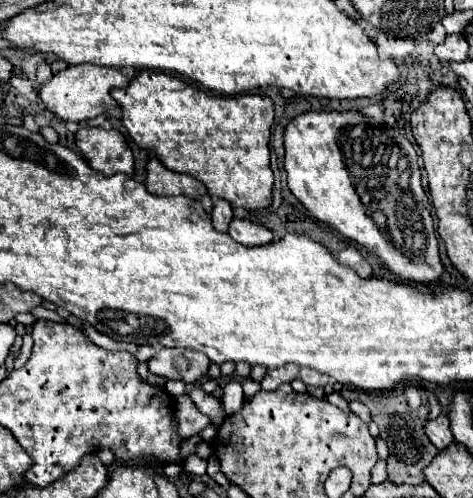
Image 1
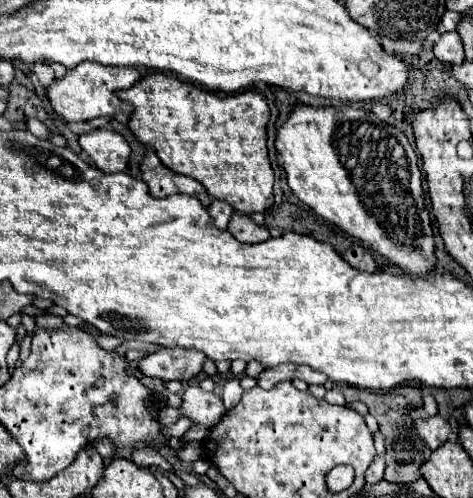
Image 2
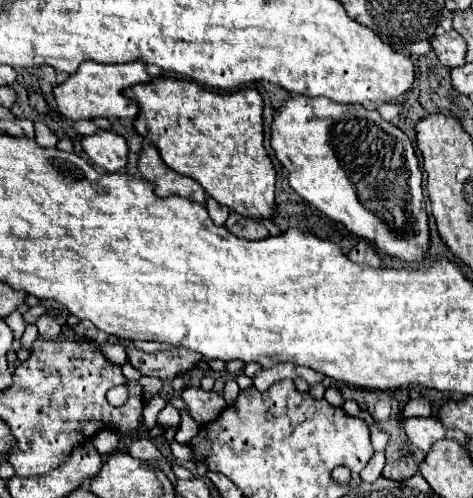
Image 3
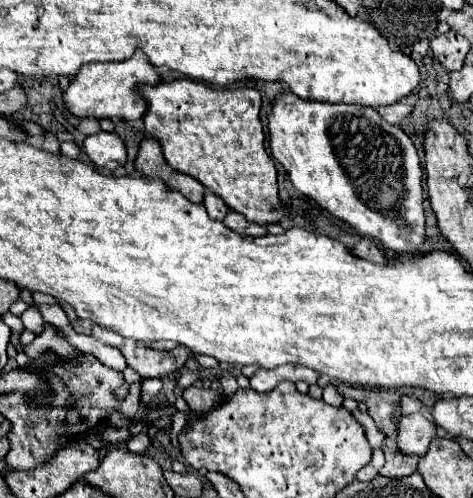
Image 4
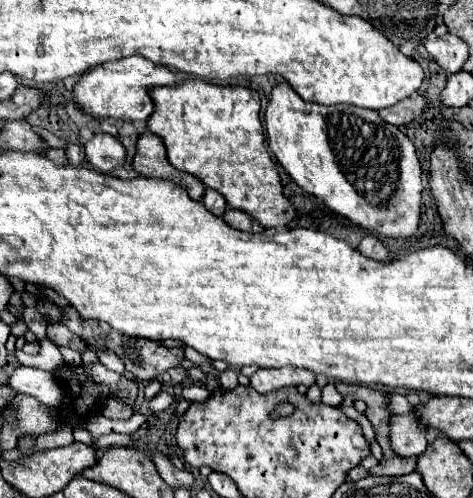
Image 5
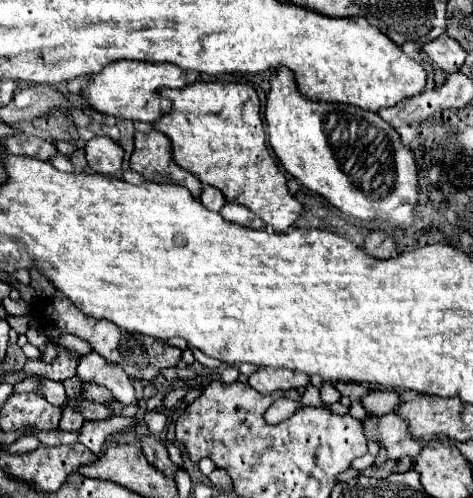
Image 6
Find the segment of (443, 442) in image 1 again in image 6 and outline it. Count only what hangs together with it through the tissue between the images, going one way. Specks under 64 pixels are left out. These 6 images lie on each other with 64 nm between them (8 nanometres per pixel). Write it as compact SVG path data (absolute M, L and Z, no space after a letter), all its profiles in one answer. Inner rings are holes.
M384 414L378 418L364 420L364 434L368 440L378 442L388 450L388 458L398 460L402 456L418 456L422 450L422 440L412 440L408 436L408 424L396 414Z

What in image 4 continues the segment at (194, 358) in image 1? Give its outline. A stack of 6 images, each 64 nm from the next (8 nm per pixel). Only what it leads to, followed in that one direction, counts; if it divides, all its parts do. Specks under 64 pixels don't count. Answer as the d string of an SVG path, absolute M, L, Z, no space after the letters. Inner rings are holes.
M130 340L130 350L122 352L130 368L134 368L142 378L164 378L184 368L184 364L194 356L188 348L178 346L170 352L158 352L142 342Z

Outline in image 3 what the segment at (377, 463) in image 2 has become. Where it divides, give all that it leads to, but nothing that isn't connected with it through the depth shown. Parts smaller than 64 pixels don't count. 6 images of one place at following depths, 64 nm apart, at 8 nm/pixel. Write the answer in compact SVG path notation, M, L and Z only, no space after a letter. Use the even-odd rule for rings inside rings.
M376 452L370 460L370 464L364 468L364 472L360 472L360 478L364 482L376 482L382 476L382 468L384 468L384 454Z

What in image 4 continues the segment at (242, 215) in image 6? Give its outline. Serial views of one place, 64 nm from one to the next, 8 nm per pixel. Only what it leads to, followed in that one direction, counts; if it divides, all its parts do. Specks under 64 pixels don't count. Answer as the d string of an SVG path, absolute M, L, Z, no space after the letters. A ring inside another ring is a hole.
M234 210L228 212L228 216L224 218L224 224L226 224L230 230L238 232L240 236L256 238L256 236L266 236L266 234L268 234L268 232L266 232L266 226L260 226L260 224L248 222L242 214L238 214L238 212L234 212Z

